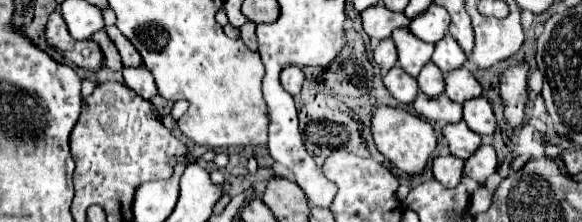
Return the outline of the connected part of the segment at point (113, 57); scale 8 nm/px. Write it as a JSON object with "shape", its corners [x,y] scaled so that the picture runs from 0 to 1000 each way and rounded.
{"shape":[[[170,135],[167,153],[160,153],[156,162],[167,198],[170,198],[170,216],[174,216],[174,234],[177,234],[177,270],[180,270],[180,297],[187,297],[191,315],[208,315],[211,306],[211,288],[208,288],[208,261],[204,261],[204,234],[201,234],[201,216],[198,216],[198,198],[184,171],[184,153],[177,144],[177,135]]]}

